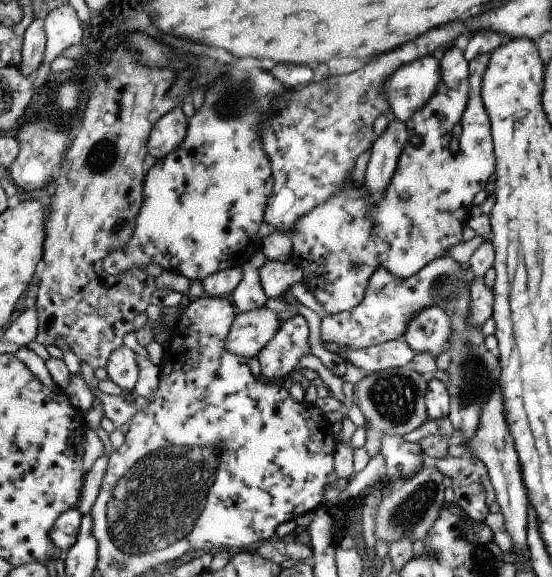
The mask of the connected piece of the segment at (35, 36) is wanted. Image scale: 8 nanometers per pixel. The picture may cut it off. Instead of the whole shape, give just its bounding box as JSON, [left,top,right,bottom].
[18,19,48,76]

